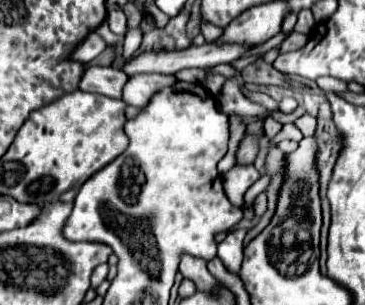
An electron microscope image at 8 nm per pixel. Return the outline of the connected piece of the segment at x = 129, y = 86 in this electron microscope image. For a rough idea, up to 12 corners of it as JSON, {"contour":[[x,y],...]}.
{"contour":[[134,75],[122,99],[144,109],[152,95],[174,83],[168,75]]}

